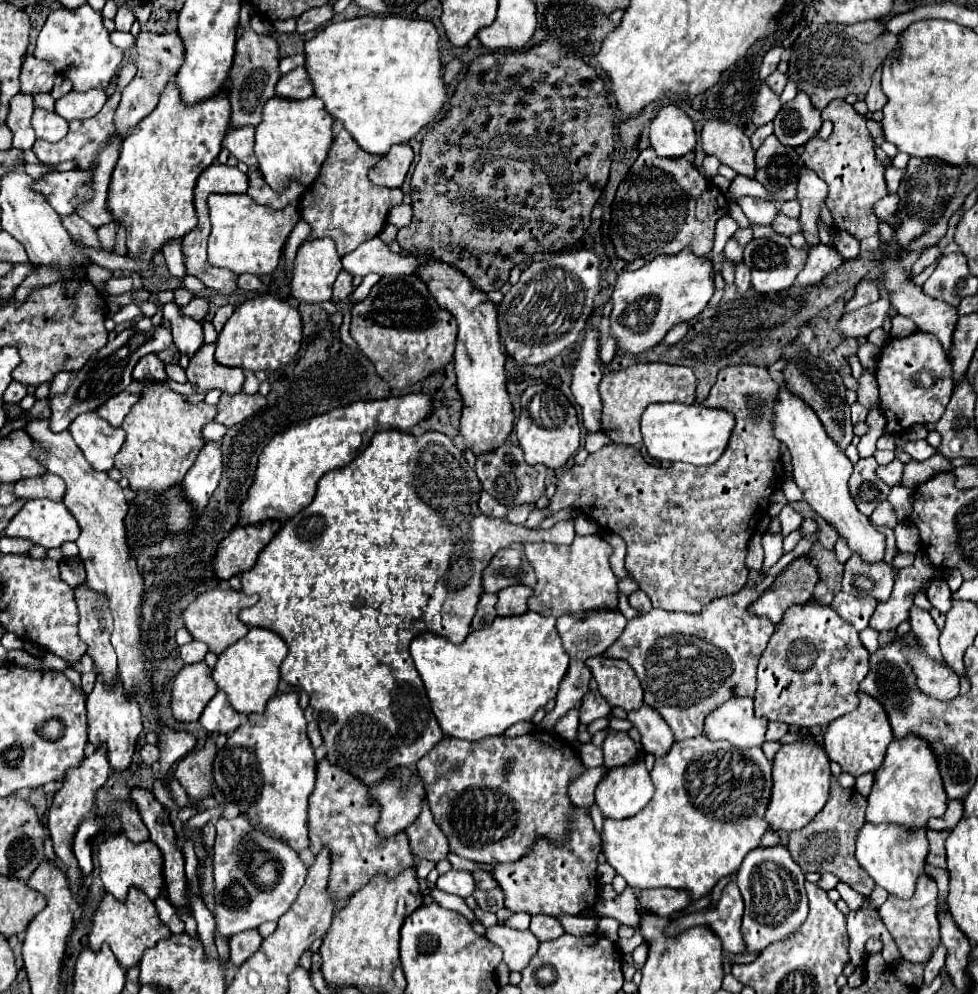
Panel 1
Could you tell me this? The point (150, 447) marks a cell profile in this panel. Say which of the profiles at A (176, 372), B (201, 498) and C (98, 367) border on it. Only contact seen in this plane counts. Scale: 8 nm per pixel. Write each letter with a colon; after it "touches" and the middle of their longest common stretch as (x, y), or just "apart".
A: touches (165, 371)
B: touches (194, 462)
C: touches (138, 360)

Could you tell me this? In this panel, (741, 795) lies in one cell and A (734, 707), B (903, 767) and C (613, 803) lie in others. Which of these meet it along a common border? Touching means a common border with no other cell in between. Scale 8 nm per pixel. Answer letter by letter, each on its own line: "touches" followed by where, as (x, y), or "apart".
A: touches (730, 743)
B: apart
C: touches (642, 808)

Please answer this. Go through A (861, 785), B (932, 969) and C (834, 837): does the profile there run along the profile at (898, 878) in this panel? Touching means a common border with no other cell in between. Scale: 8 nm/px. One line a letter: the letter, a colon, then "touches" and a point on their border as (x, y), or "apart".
A: apart
B: apart
C: touches (856, 858)

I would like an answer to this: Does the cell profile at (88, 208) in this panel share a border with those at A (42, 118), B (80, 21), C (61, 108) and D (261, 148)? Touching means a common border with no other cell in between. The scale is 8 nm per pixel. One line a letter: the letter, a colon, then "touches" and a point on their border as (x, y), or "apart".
A: touches (59, 139)
B: touches (118, 72)
C: touches (94, 114)
D: apart

